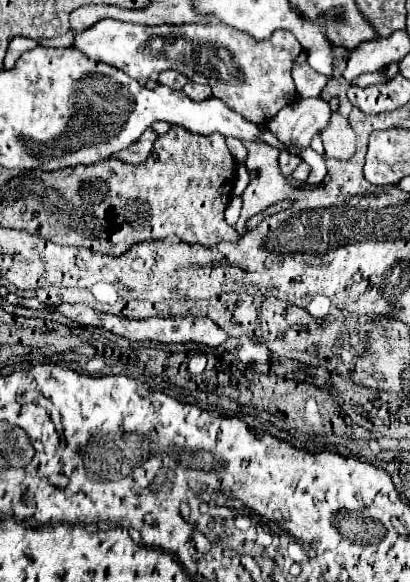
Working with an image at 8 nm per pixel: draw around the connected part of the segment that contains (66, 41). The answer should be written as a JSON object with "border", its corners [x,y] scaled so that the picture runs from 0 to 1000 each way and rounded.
{"border":[[[168,52],[163,58],[154,62],[127,65],[127,67],[105,67],[95,70],[95,79],[100,81],[171,81],[178,74],[180,62],[178,53]]]}

